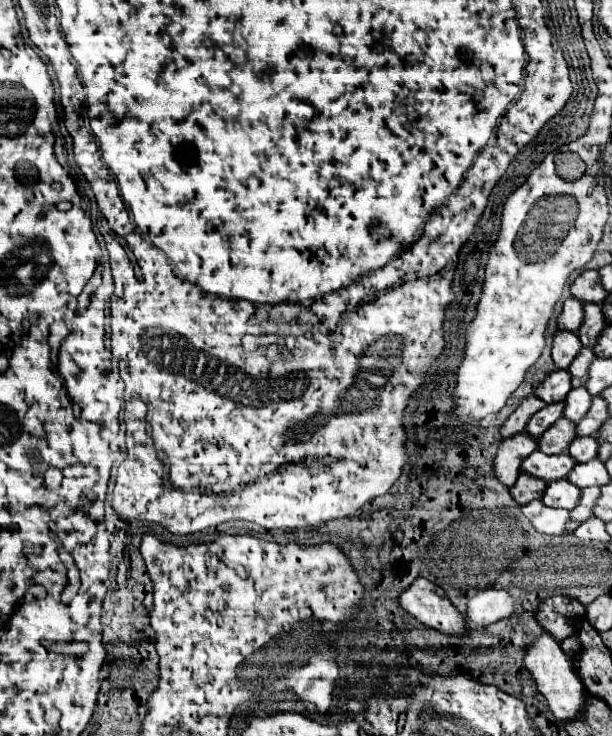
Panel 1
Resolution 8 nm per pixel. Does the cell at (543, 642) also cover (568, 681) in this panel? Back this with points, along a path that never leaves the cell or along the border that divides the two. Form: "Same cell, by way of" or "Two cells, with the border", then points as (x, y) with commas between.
Same cell, by way of (548, 664)

